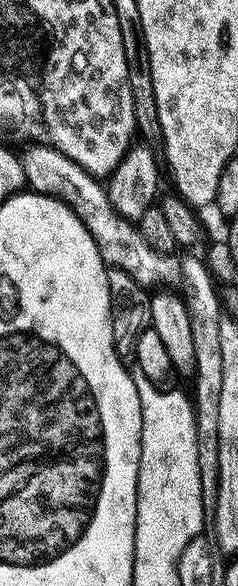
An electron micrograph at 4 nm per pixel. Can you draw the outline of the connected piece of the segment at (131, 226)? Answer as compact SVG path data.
M29 143L24 153L19 153L27 187L45 196L61 198L74 210L76 217L86 226L98 246L98 254L108 268L126 270L134 282L145 286L168 286L180 275L180 261L175 255L154 250L146 238L142 238L139 227L133 221L122 218L112 209L107 187L97 177L89 174L78 162L66 158L51 144Z

